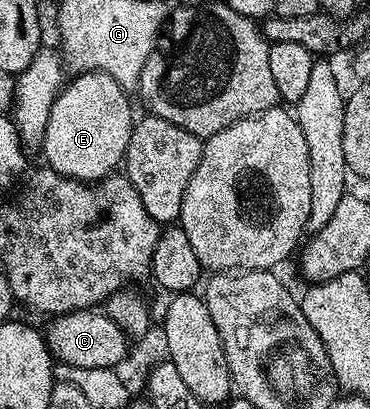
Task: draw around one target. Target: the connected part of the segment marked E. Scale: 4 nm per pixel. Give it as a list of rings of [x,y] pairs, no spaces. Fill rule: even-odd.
[[[82,71],[74,78],[67,80],[58,92],[58,98],[52,103],[52,111],[48,115],[46,134],[42,140],[41,156],[46,156],[45,164],[55,169],[61,177],[71,177],[74,181],[93,183],[109,177],[114,169],[123,164],[128,147],[130,132],[134,129],[135,114],[130,114],[130,101],[127,90],[122,88],[112,75]]]

